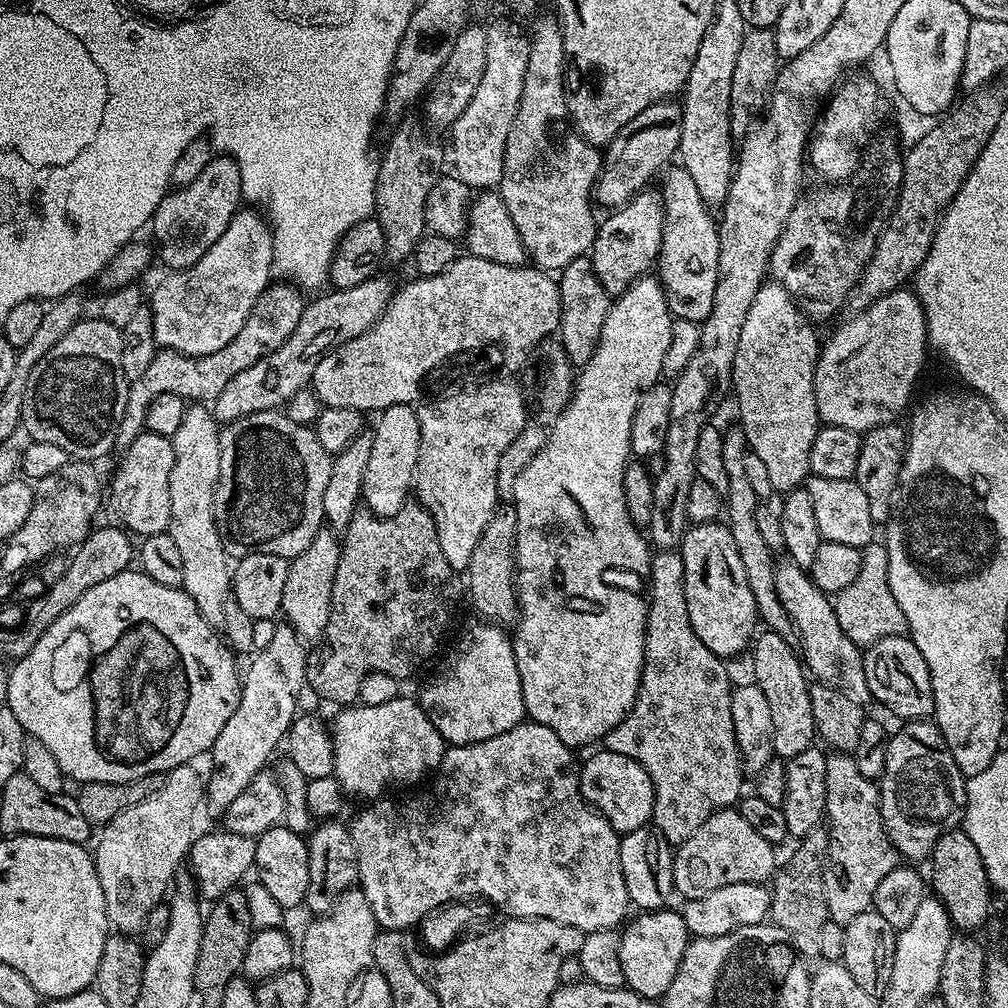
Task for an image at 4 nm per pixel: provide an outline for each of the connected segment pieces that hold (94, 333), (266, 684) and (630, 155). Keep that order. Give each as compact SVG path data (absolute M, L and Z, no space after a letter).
M81 318L73 328L63 336L57 344L50 346L50 350L46 352L46 356L34 366L29 376L29 382L26 386L24 394L24 405L21 408L22 428L23 431L29 432L29 437L38 442L50 442L54 446L66 450L66 454L70 458L83 460L85 462L97 462L108 451L113 451L116 448L116 439L118 438L118 426L122 422L122 418L126 414L126 398L128 397L128 381L124 376L122 370L122 332L121 329L116 328L110 322L101 320L99 318Z
M287 622L277 623L274 630L274 639L259 649L251 657L252 665L248 668L248 673L243 673L242 687L240 689L240 701L234 710L234 714L230 714L230 722L226 722L226 726L222 728L222 734L218 734L218 738L212 743L210 749L210 757L212 756L212 773L206 776L206 808L217 814L227 812L228 807L234 802L234 798L238 798L238 794L242 794L242 790L246 790L246 786L250 786L250 782L254 782L254 778L259 772L265 771L269 767L268 759L276 752L276 747L285 743L288 735L288 727L298 715L296 709L296 699L300 696L300 691L306 688L306 645L303 640L298 638L296 631L291 628Z
M669 98L646 106L642 114L630 118L630 122L622 126L622 130L607 145L602 156L600 174L596 178L594 189L597 205L605 204L608 210L615 210L621 204L628 203L637 192L645 191L651 185L648 183L655 178L656 171L658 176L661 169L669 163L667 160L671 156L673 159L680 151L681 115L681 105L675 99Z

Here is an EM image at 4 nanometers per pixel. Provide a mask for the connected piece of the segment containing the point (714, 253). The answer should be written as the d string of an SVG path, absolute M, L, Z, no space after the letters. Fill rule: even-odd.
M683 166L675 167L669 167L663 173L664 225L658 257L658 279L673 317L700 324L714 306L714 286L718 286L720 229L708 205L702 202L702 194L698 194L698 186L694 186L690 174L686 174Z

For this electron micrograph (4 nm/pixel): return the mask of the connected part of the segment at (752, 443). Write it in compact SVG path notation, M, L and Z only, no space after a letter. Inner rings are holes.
M765 282L758 294L754 294L746 323L742 325L742 338L738 338L738 354L734 354L732 363L732 388L740 403L739 427L746 434L751 455L762 458L770 486L780 494L787 494L807 481L812 470L810 446L814 446L814 438L822 424L814 398L816 359L822 344L819 339L816 341L816 332L812 328L815 328L813 321L801 312L796 299L785 288L775 282Z

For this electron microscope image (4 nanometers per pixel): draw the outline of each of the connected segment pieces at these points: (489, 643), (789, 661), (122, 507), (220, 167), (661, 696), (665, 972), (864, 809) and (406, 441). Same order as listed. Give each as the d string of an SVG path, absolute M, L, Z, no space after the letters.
M480 622L476 624L456 644L456 649L448 656L444 669L428 680L428 685L418 695L418 703L424 708L430 722L437 727L445 745L473 744L486 742L486 738L498 738L506 730L525 723L526 713L522 698L522 682L518 678L518 662L514 658L509 633L504 633L499 623Z
M761 631L751 645L751 652L751 679L762 690L762 694L766 694L770 719L774 721L772 750L777 757L787 761L794 758L794 754L802 754L802 750L813 747L818 736L814 710L810 710L810 680L797 649L778 634Z
M142 431L130 446L123 449L120 465L112 476L112 508L121 525L129 533L143 538L153 536L159 532L167 532L170 522L170 470L174 470L174 446L169 437L162 434L154 434L150 431Z
M216 154L206 166L206 170L202 170L202 174L194 178L194 182L165 194L150 221L150 229L152 228L156 235L158 260L161 260L168 270L194 266L198 258L202 258L202 254L206 254L206 250L210 250L210 246L214 246L214 242L222 238L222 230L230 226L230 218L234 218L242 204L241 190L242 178L232 157Z
M657 551L652 558L651 572L652 585L646 591L648 617L640 689L628 717L604 735L602 744L609 752L634 758L634 762L650 774L650 782L654 786L651 823L662 830L669 844L679 846L696 833L708 816L731 808L739 801L745 791L746 773L740 762L734 718L730 718L734 680L728 677L728 668L724 665L727 663L706 650L702 638L698 638L698 634L694 634L694 626L690 626L690 614L686 614L684 567L679 551Z
M641 911L640 917L637 920L629 919L620 932L618 958L622 958L625 985L647 1000L659 1001L664 997L688 949L690 933L683 915L679 911L668 911Z
M829 751L826 755L826 806L824 807L828 829L828 862L824 870L824 889L828 903L828 919L839 924L849 924L858 914L872 908L872 899L882 883L902 860L884 829L880 813L880 789L875 783L862 778L854 758L847 752Z
M395 404L383 409L375 420L376 428L371 429L370 463L366 466L366 478L362 478L360 494L363 507L376 516L393 516L402 510L404 504L409 503L408 491L411 493L414 488L420 427L416 408L411 404Z

